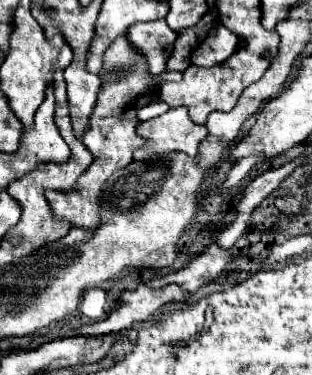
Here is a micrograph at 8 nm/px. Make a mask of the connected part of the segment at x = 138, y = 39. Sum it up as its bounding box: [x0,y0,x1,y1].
[129,20,177,74]

